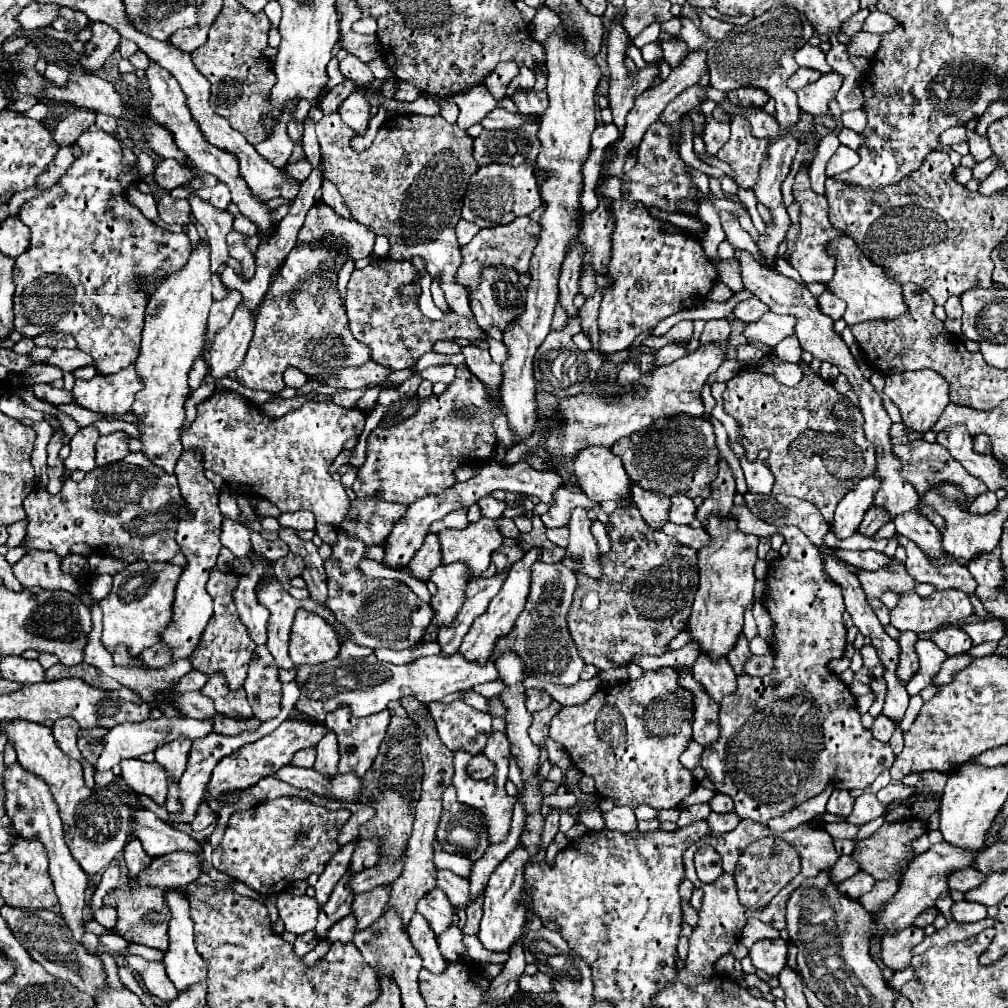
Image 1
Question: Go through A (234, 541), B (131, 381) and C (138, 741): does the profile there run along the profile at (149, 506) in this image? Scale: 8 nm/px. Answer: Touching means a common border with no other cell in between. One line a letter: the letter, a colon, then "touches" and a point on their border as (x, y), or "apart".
A: apart
B: apart
C: apart

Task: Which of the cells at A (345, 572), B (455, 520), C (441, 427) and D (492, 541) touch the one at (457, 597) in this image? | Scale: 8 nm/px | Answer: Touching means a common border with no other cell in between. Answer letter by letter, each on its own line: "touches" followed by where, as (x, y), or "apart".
A: touches (431, 621)
B: apart
C: apart
D: touches (459, 561)

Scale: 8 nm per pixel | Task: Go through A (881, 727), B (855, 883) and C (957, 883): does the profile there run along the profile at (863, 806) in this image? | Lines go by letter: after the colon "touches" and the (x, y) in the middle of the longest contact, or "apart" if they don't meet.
A: apart
B: apart
C: apart

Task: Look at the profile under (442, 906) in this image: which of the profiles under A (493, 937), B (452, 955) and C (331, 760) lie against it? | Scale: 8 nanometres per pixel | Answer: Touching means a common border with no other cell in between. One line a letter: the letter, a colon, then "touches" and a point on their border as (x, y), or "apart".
A: apart
B: touches (446, 929)
C: apart

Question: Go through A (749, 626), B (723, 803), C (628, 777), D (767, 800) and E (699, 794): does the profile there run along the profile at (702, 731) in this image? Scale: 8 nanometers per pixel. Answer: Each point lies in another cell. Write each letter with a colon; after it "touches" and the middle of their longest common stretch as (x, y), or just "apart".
A: apart
B: apart
C: touches (692, 703)
D: touches (719, 727)
E: apart

